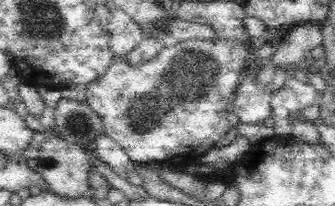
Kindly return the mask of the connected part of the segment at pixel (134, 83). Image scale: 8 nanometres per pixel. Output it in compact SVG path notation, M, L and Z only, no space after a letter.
M191 40L164 45L158 55L138 67L132 67L125 57L114 57L112 67L104 77L86 86L85 101L100 115L106 134L133 162L180 161L208 151L220 143L234 126L227 110L229 100L237 91L247 66L246 54L252 45L234 40Z

